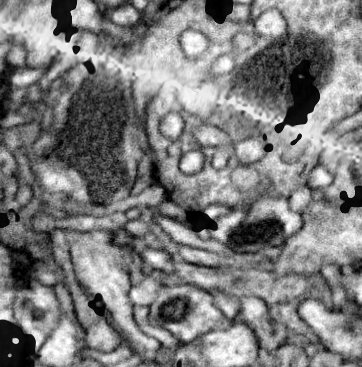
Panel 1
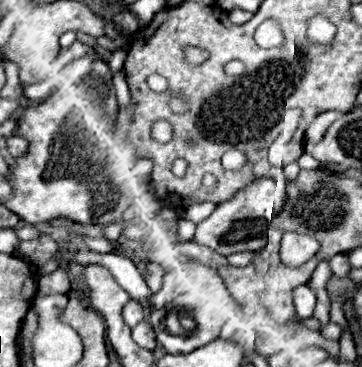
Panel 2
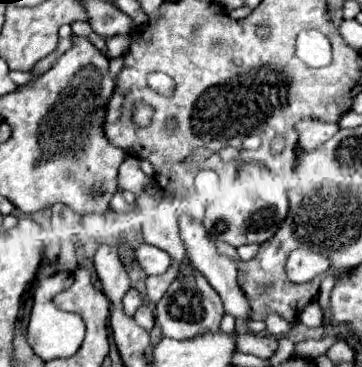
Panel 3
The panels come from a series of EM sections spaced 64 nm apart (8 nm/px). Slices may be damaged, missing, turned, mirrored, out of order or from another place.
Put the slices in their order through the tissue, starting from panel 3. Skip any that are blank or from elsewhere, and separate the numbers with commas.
3, 2, 1

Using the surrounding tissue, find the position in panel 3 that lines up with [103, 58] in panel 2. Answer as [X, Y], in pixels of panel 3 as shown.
[101, 52]

